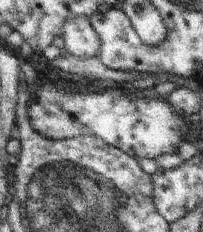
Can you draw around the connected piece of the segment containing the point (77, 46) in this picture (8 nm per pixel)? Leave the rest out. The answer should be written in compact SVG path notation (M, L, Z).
M90 18L70 20L70 24L66 24L66 34L62 38L66 42L66 50L82 60L98 58L100 50L104 46L104 42Z

